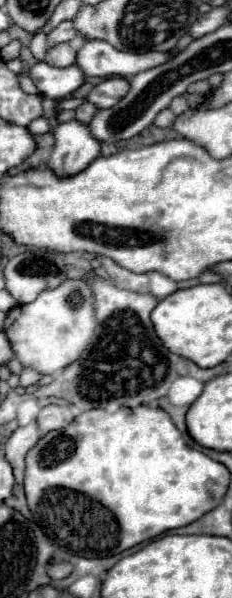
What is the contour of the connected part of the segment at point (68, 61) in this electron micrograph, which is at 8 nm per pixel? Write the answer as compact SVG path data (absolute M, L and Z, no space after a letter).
M61 44L61 46L53 46L51 50L47 50L45 62L49 66L57 66L57 68L67 68L73 66L77 62L77 52L69 46L69 44Z

